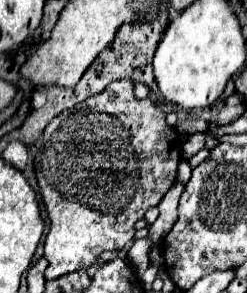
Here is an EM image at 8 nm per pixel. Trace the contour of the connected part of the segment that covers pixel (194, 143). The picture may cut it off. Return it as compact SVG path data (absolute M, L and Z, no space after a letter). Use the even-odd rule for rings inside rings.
M202 131L192 133L192 135L188 137L188 141L184 143L184 147L182 147L182 159L188 161L192 155L196 155L196 153L204 147L204 143L206 143L206 135L204 135Z

